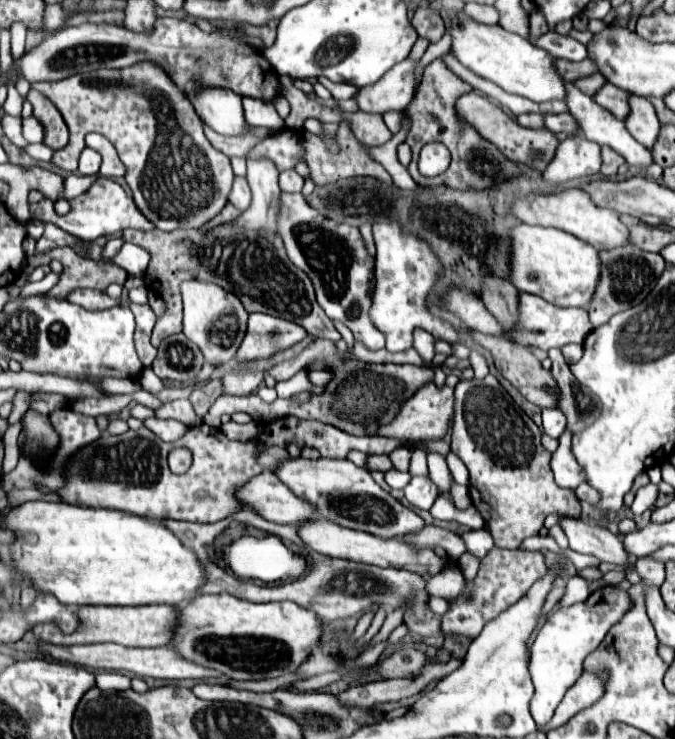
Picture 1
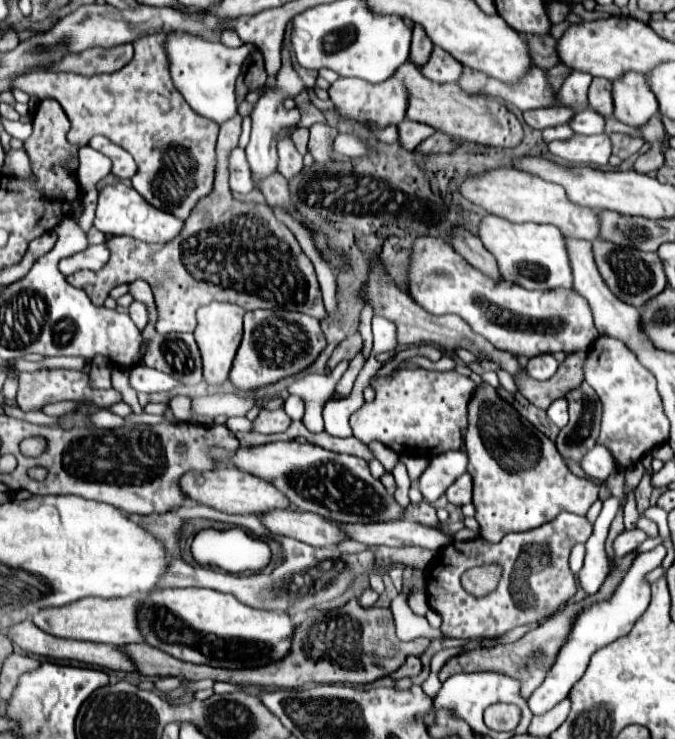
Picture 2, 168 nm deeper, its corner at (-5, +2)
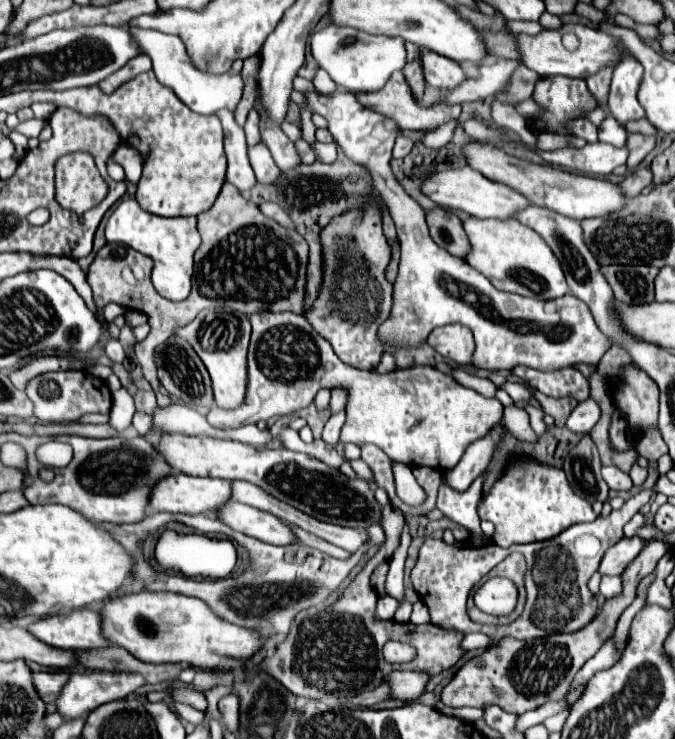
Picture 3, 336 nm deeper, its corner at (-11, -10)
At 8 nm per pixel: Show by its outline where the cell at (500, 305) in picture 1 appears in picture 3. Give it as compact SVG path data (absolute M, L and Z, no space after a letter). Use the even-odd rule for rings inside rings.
M434 208L434 212L426 214L426 222L430 228L430 236L438 246L446 248L452 256L458 258L466 258L470 254L470 240L464 232L462 220L456 214L442 208Z

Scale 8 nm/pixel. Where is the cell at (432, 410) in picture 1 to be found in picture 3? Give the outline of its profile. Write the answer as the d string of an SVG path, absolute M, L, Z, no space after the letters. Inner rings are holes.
M262 312L250 318L252 322L252 340L248 350L248 388L246 400L234 408L224 412L210 412L208 422L216 428L238 428L244 424L256 424L260 420L268 420L272 416L286 416L296 412L302 406L312 402L312 396L320 388L348 388L348 418L342 426L342 442L352 442L356 446L374 444L384 450L394 462L402 462L408 466L430 466L440 472L454 468L454 464L464 456L466 448L484 438L500 420L502 406L496 398L486 398L472 388L464 388L452 380L450 374L442 374L432 366L418 366L410 370L394 370L390 374L372 374L366 370L352 368L344 364L332 346L312 328L304 316L292 312Z

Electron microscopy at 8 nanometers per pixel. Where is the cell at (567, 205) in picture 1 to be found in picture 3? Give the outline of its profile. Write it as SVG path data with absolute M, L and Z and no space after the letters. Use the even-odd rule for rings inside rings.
M470 166L458 168L458 170L444 170L444 172L436 172L432 174L426 184L422 184L422 192L434 200L438 206L448 206L454 210L462 210L474 218L496 218L496 220L512 220L516 218L518 212L522 212L524 208L532 206L532 202L516 192L514 188L500 184L500 182L492 182L486 176L482 176L480 172L476 172Z

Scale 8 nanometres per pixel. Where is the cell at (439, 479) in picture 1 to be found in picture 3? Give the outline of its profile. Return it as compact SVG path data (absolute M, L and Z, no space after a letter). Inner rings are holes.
M476 478L470 484L470 488L464 492L452 492L446 486L442 486L436 508L446 518L464 526L470 532L470 536L480 536L482 530L480 530L480 520L478 520L478 512L476 512L480 496L482 496L482 478Z

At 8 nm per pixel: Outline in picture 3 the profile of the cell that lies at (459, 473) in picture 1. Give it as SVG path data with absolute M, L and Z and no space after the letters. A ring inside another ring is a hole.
M500 426L492 428L484 438L480 438L476 444L470 444L468 452L462 456L462 460L452 468L444 472L444 484L448 484L456 492L464 492L474 478L478 478L484 468L490 462L492 450L498 442Z

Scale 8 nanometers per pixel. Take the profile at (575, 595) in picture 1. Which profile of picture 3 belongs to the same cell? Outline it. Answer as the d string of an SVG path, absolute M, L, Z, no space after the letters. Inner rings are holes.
M602 576L602 582L600 582L600 594L602 594L604 598L612 598L612 596L620 594L620 588L622 588L620 576Z

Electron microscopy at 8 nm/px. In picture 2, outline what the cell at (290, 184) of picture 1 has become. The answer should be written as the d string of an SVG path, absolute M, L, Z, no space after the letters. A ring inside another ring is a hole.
M290 136L278 140L278 172L284 178L292 178L302 170L302 154L296 150Z

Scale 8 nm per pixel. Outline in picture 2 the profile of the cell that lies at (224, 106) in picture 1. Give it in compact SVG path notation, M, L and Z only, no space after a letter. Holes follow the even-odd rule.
M170 32L166 34L164 52L168 52L168 68L176 90L184 96L188 106L202 116L222 124L236 114L236 94L234 84L242 62L252 54L254 46L244 44L240 48L228 48L222 42L204 40L198 34Z

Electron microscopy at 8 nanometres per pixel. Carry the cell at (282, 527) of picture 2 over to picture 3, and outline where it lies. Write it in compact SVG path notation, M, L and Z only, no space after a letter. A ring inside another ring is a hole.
M240 502L232 504L232 508L224 508L224 512L220 512L220 520L238 532L244 532L246 536L254 536L268 544L290 546L298 542L296 534L284 520Z

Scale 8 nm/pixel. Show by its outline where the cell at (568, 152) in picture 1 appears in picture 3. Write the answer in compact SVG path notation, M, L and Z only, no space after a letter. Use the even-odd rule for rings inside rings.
M586 144L584 148L564 148L554 152L538 152L544 162L560 166L572 172L582 172L590 176L608 176L616 166L626 164L628 150L610 144Z

